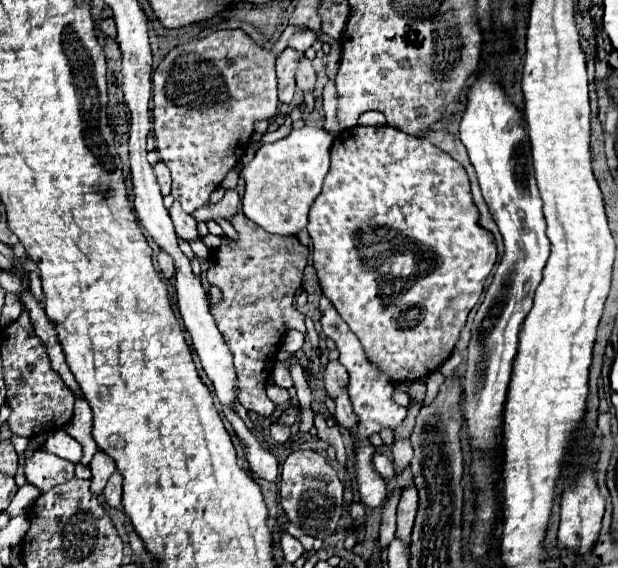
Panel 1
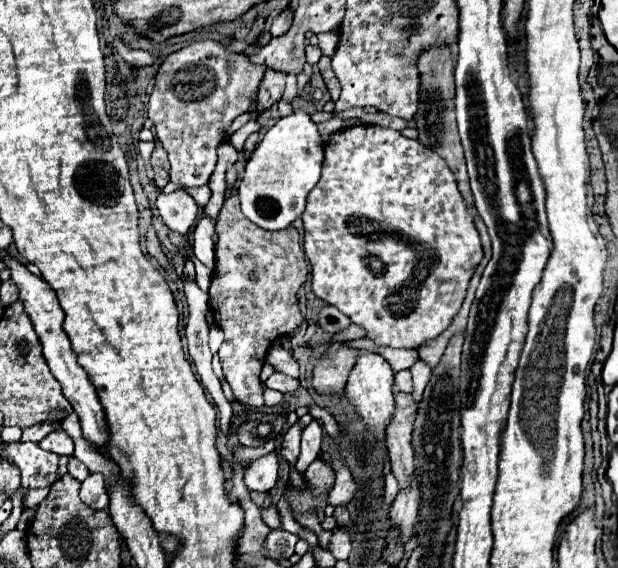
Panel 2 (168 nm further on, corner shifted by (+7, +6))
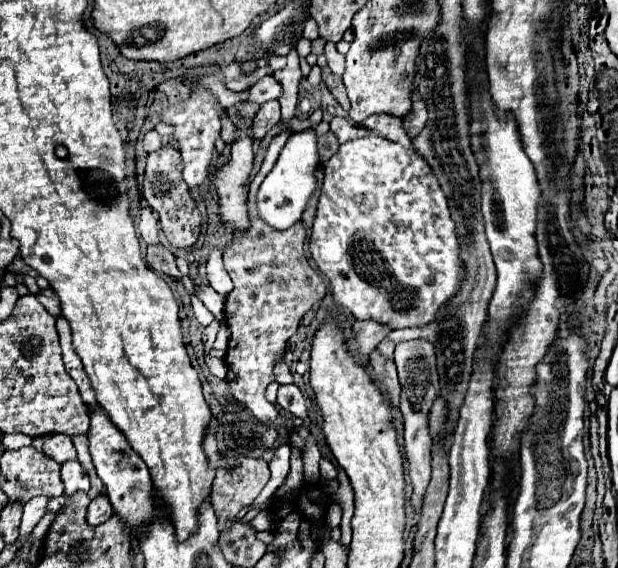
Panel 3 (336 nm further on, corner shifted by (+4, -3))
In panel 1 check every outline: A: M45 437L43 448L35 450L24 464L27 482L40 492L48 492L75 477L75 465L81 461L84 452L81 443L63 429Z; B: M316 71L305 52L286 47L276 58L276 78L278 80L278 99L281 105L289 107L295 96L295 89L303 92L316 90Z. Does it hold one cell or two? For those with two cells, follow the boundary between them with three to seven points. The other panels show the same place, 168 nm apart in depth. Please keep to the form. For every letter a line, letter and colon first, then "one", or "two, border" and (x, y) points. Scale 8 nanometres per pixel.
A: two, border (43, 448), (59, 456), (75, 464)
B: two, border (304, 56), (295, 71), (296, 87)

